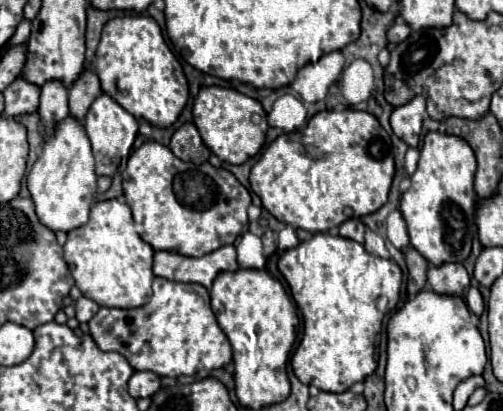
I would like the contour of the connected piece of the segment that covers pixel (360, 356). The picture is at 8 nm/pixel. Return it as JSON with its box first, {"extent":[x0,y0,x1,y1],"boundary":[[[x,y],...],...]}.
{"extent":[277,232,403,394],"boundary":[[[329,232],[313,234],[299,246],[285,250],[277,262],[277,268],[291,288],[292,299],[303,316],[305,326],[303,340],[291,358],[295,376],[307,386],[317,386],[319,390],[339,394],[349,390],[355,382],[361,382],[369,374],[373,374],[377,368],[375,340],[381,330],[383,316],[393,310],[399,300],[403,278],[401,268],[391,260],[367,254],[359,242]]]}

